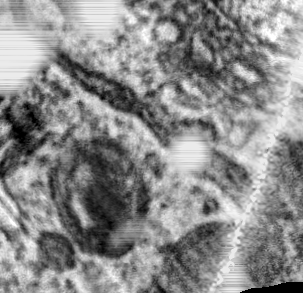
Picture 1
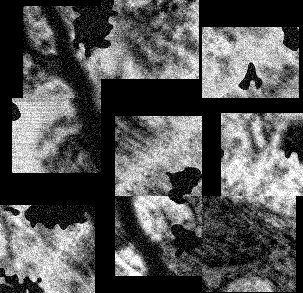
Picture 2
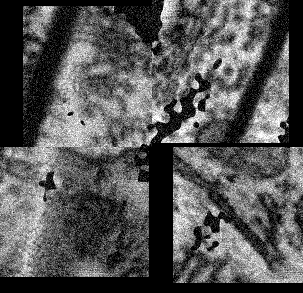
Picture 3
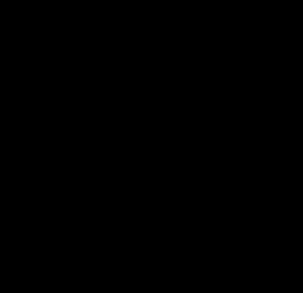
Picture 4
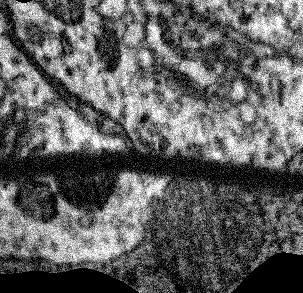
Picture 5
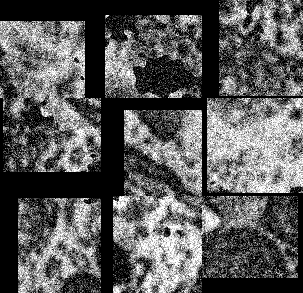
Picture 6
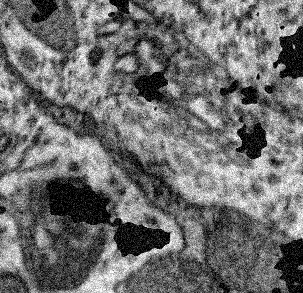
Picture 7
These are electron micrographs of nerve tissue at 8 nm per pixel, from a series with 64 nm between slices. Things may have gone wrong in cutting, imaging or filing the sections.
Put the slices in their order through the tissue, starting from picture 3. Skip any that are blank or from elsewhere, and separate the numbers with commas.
3, 6, 5, 7, 1, 2

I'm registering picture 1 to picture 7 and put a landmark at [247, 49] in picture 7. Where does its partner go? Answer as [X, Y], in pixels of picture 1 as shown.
[278, 22]

